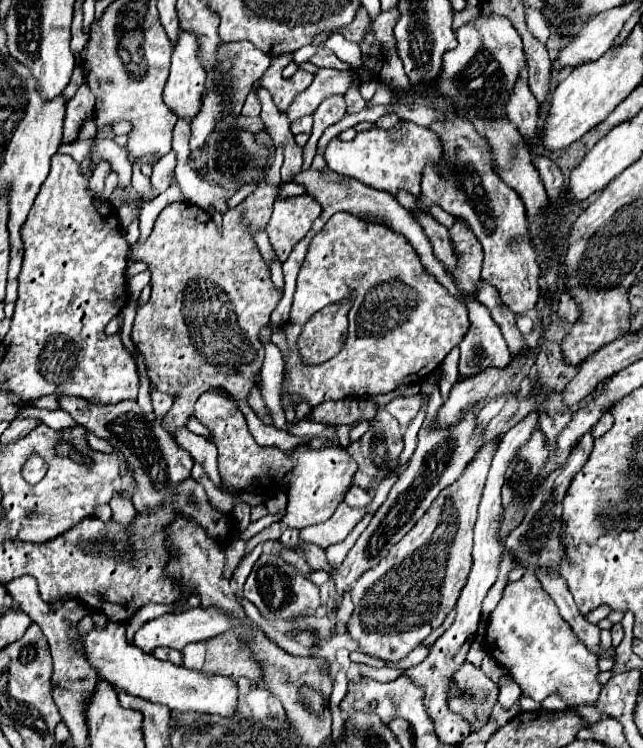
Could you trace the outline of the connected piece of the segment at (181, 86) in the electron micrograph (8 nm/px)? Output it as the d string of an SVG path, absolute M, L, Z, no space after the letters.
M180 30L180 38L172 54L170 78L164 86L166 106L172 106L172 112L178 118L192 122L192 118L200 112L204 84L206 74L196 58L196 38Z

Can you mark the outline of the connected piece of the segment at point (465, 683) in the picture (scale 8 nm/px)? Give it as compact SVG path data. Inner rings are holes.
M470 662L463 664L460 670L454 675L458 684L459 697L448 703L452 712L462 714L472 730L482 728L490 712L498 700L499 689L492 684L492 681Z

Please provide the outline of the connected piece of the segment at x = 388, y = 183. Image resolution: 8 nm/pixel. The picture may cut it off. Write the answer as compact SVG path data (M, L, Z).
M398 122L390 130L372 128L372 130L360 132L352 142L344 142L336 136L324 148L324 160L328 170L354 178L366 186L388 190L392 194L404 188L414 196L418 196L420 192L424 164L436 162L440 154L442 154L442 146L440 146L440 140L432 134L432 130L412 122Z

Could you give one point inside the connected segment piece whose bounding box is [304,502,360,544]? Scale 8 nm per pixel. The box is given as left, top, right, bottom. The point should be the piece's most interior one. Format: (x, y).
(334, 530)

